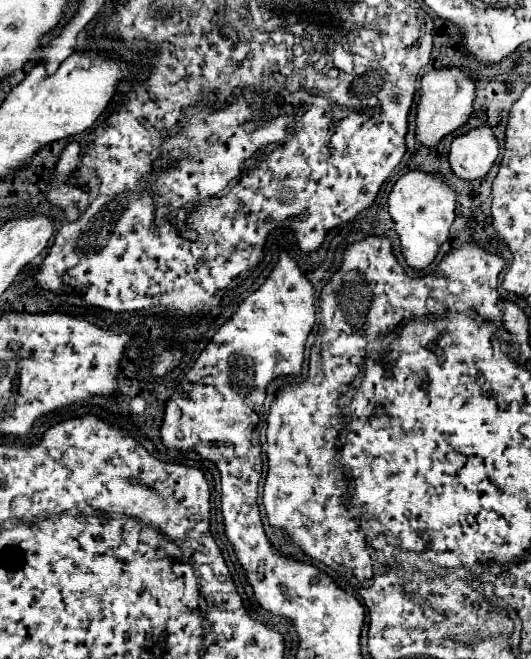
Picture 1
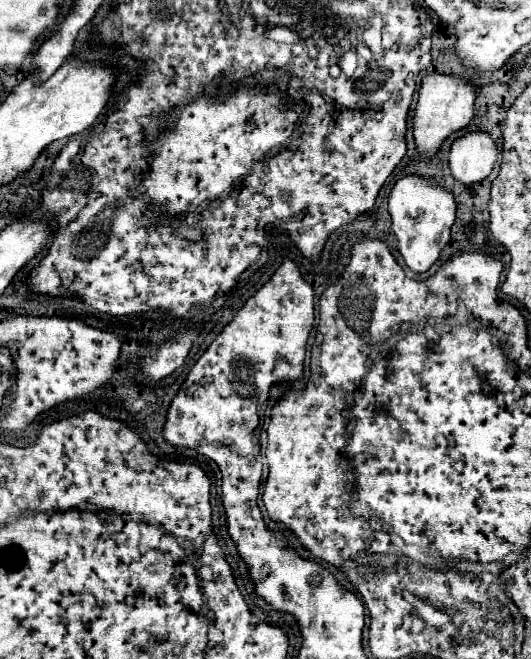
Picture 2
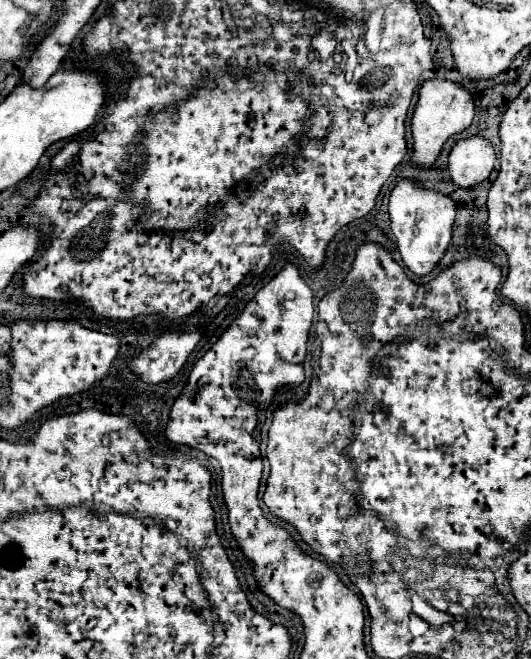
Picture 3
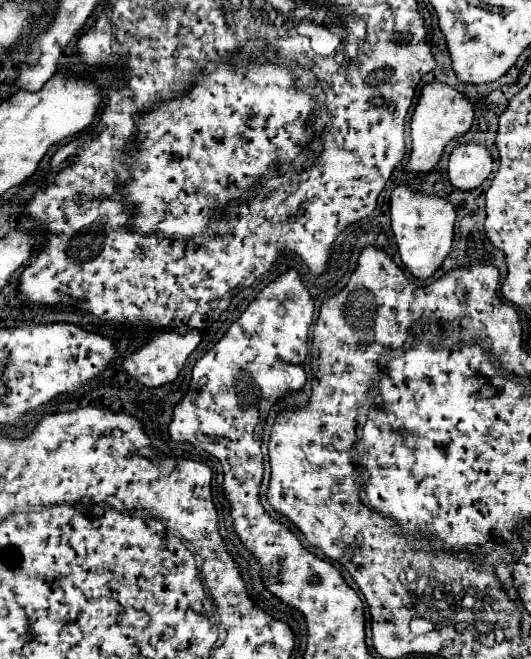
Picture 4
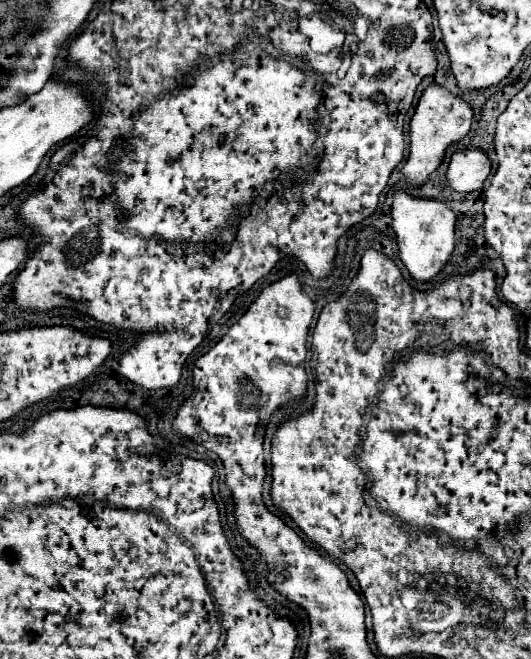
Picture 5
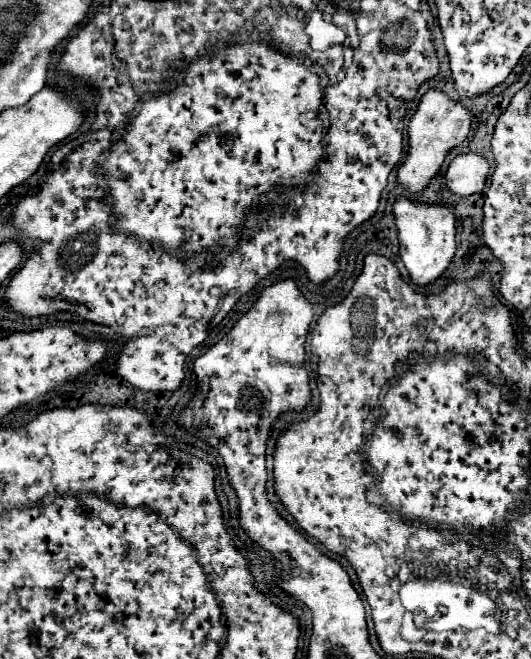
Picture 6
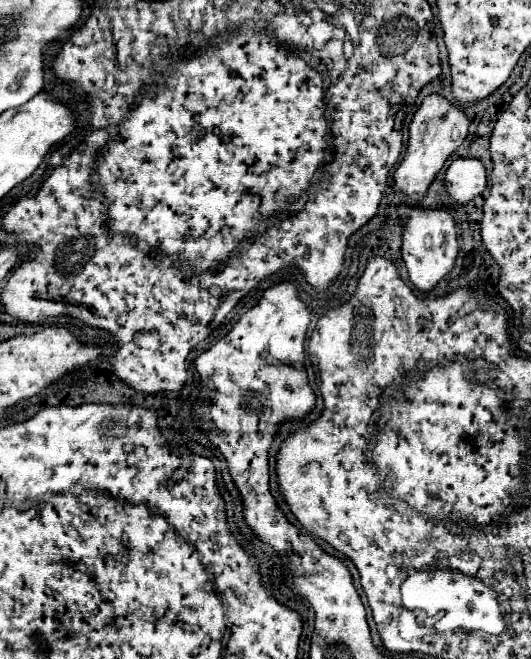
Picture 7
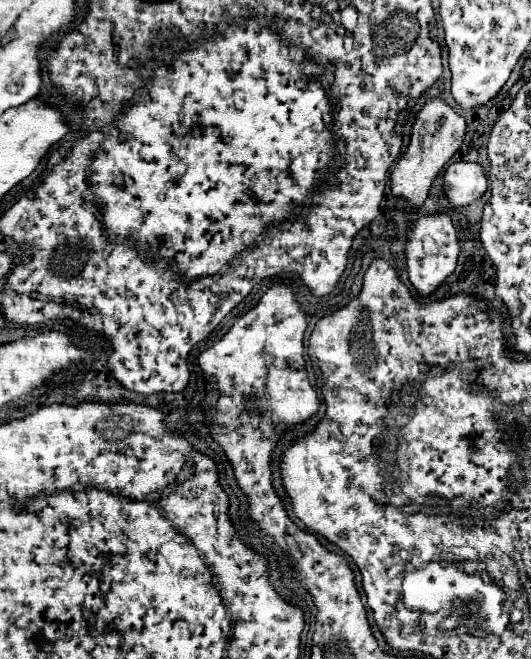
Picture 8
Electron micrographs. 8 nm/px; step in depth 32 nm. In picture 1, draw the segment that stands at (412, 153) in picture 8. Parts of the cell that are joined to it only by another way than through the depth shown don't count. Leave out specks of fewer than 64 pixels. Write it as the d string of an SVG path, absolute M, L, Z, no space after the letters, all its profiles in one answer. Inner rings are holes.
M442 66L426 72L420 82L420 104L416 118L416 140L422 146L436 146L446 134L460 128L472 114L476 82L458 66Z

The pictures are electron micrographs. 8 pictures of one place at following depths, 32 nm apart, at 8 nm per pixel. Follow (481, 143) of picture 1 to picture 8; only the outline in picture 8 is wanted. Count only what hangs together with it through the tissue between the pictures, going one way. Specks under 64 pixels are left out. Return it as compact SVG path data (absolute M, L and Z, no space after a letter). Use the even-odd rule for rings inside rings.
M454 162L444 172L444 192L448 200L456 206L468 206L470 202L482 198L488 182L484 168L478 162Z

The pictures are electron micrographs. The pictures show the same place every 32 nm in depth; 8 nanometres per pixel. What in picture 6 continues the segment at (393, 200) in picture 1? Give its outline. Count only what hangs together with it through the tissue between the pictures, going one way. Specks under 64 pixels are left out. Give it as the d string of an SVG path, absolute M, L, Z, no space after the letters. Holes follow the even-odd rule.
M398 196L394 202L394 222L400 242L400 258L410 272L410 278L426 286L444 274L456 250L456 218L444 204L424 204Z

